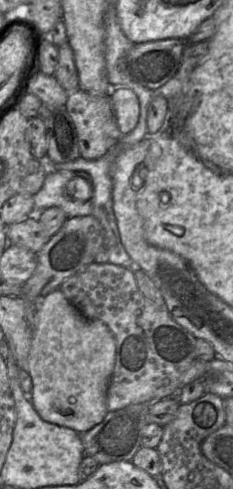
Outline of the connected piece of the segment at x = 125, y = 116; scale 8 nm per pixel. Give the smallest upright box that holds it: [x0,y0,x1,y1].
[110,87,140,135]

